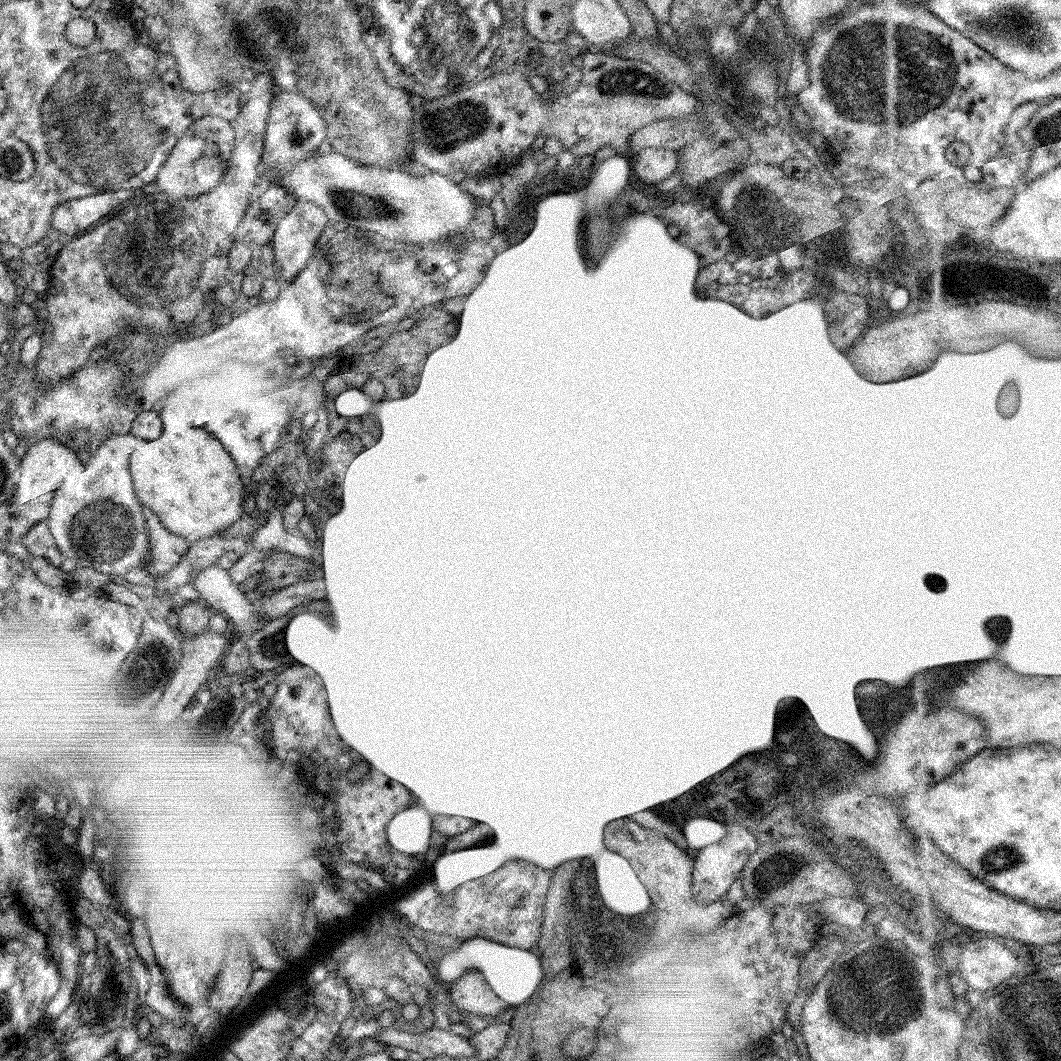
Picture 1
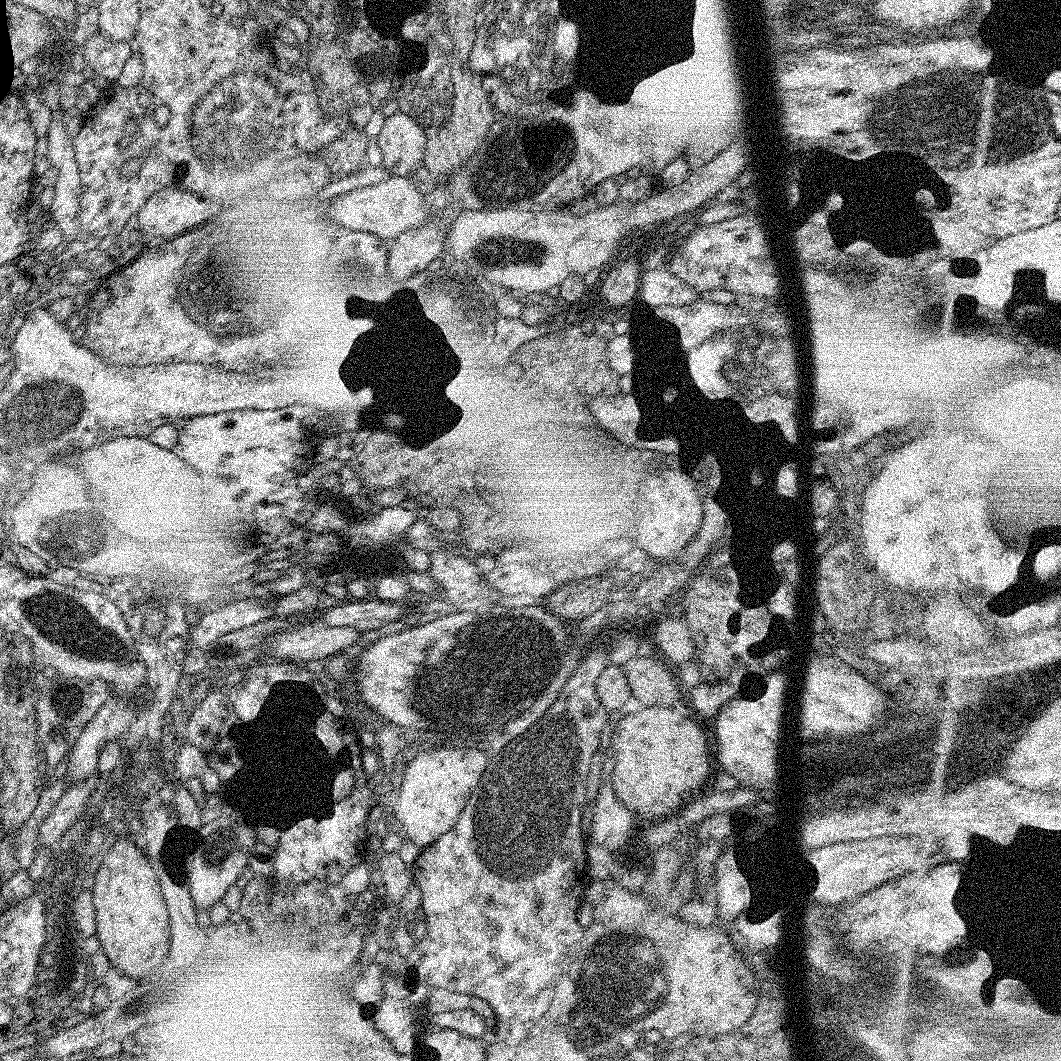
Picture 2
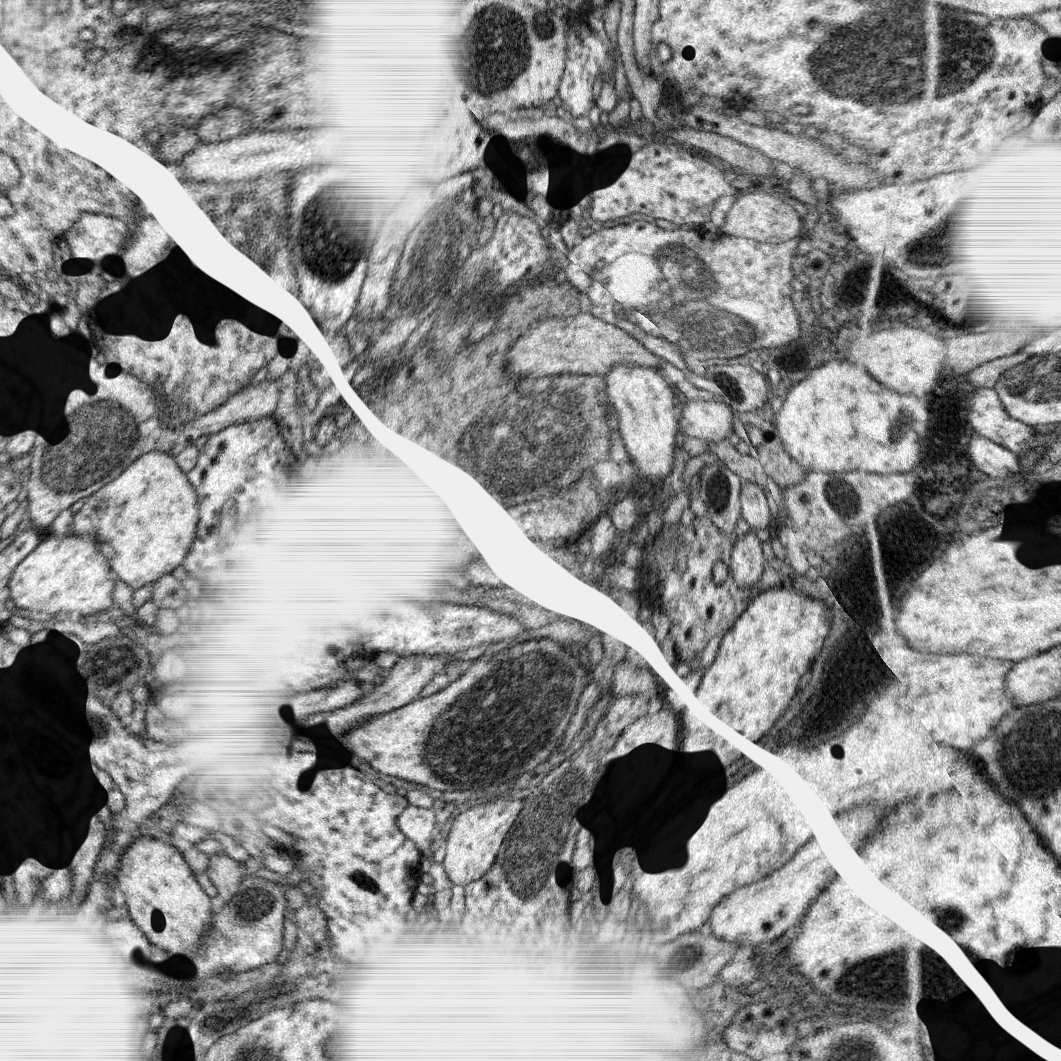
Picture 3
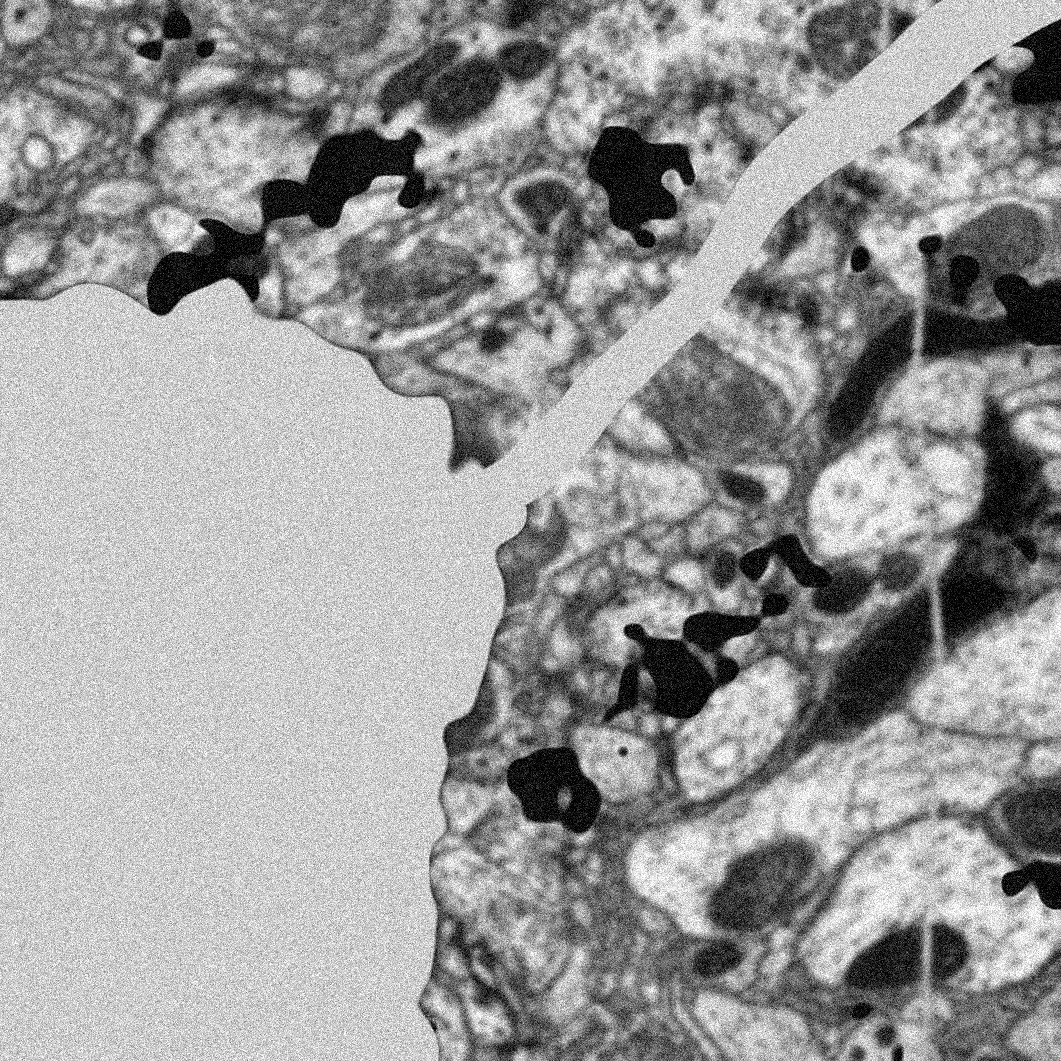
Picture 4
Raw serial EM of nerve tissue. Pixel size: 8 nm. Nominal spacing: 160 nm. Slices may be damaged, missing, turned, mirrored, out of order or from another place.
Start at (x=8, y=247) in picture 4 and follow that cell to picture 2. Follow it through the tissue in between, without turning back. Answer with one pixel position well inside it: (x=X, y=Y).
(x=169, y=213)

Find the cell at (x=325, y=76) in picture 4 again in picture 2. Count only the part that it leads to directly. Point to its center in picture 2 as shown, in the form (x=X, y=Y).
(x=403, y=147)

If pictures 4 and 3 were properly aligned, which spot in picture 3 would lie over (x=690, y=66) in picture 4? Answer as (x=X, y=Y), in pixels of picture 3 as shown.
(x=646, y=88)

